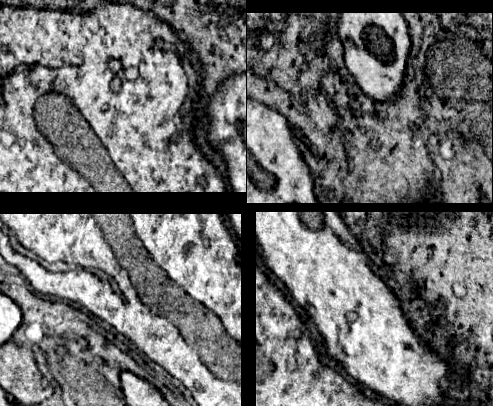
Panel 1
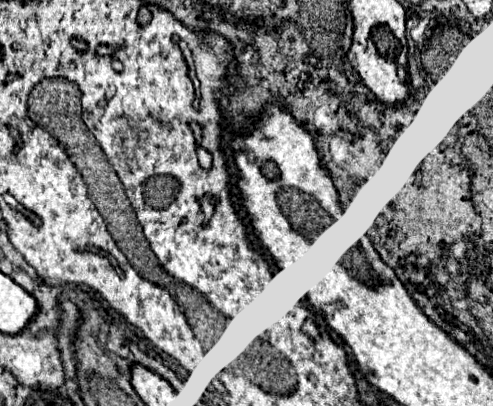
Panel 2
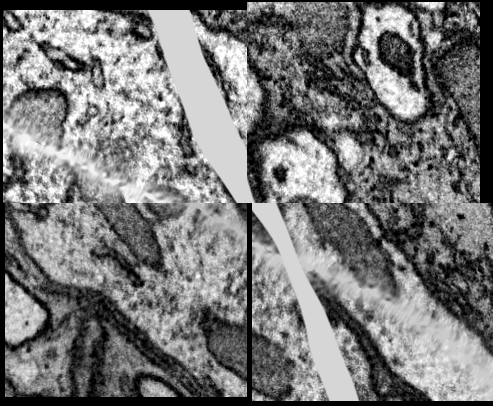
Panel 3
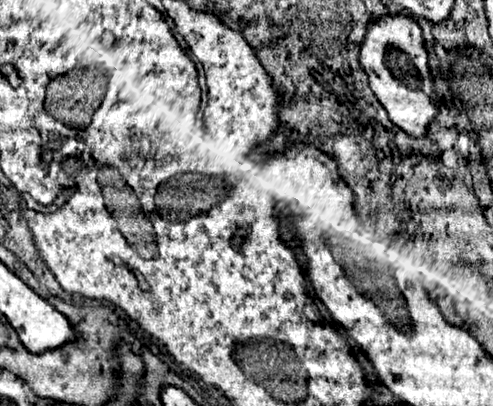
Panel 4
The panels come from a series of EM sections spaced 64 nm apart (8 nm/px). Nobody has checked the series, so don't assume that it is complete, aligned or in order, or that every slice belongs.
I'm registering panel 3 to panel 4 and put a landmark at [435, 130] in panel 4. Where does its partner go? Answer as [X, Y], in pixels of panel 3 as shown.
[434, 128]

